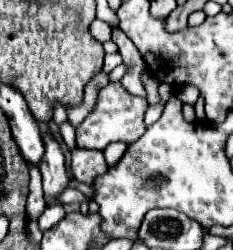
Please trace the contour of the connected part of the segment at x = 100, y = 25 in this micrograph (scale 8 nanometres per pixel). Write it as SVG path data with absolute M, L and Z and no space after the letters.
M95 18L93 24L91 24L91 34L93 34L99 42L107 42L107 40L111 40L111 26L109 26L107 22Z

